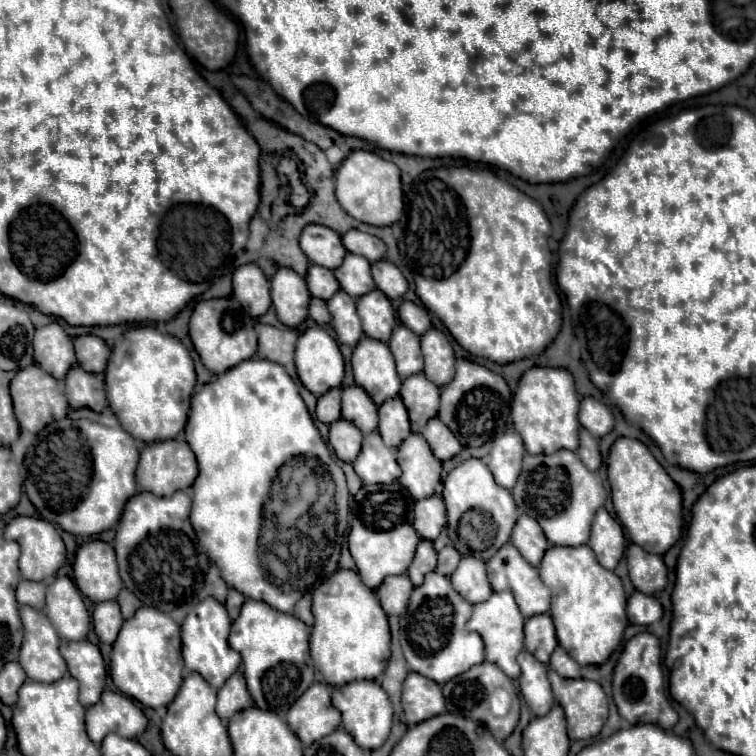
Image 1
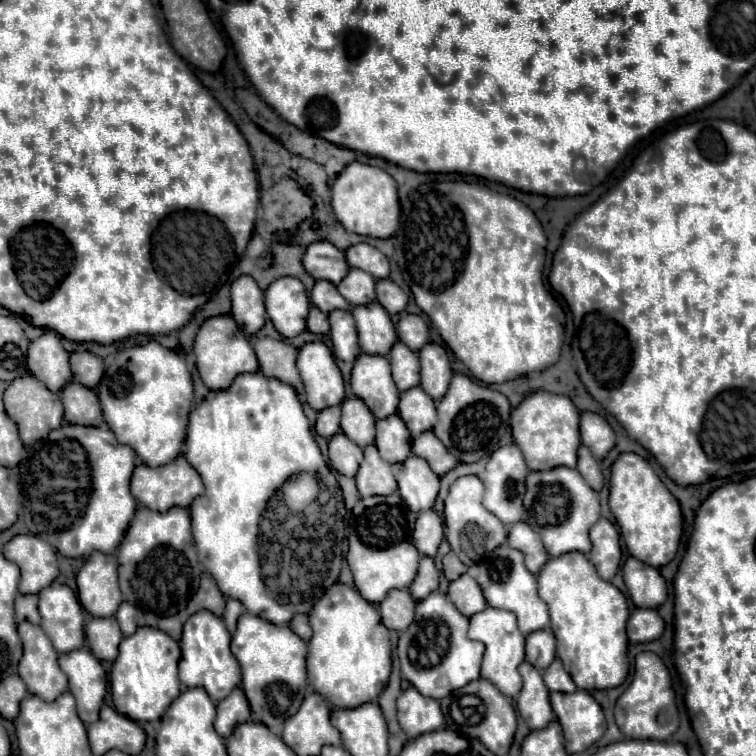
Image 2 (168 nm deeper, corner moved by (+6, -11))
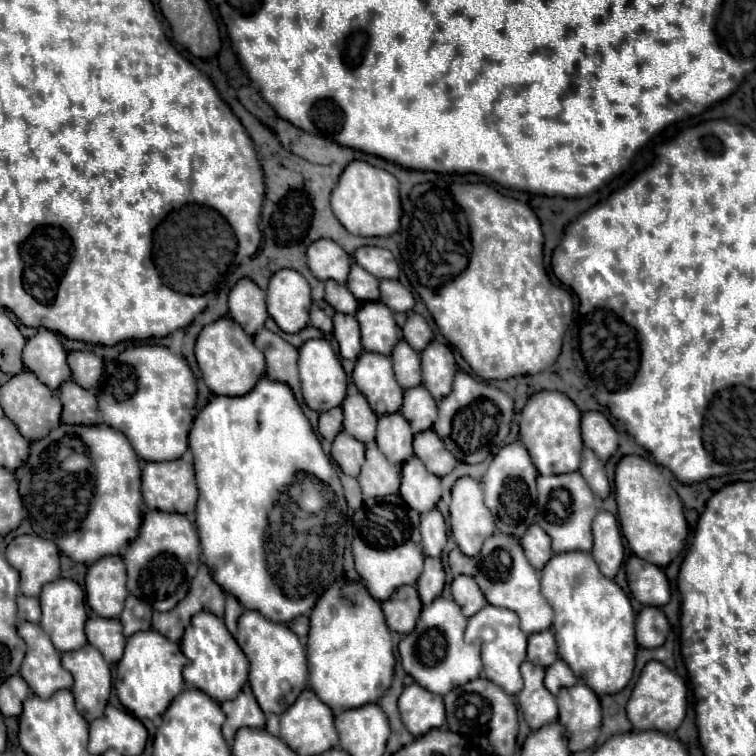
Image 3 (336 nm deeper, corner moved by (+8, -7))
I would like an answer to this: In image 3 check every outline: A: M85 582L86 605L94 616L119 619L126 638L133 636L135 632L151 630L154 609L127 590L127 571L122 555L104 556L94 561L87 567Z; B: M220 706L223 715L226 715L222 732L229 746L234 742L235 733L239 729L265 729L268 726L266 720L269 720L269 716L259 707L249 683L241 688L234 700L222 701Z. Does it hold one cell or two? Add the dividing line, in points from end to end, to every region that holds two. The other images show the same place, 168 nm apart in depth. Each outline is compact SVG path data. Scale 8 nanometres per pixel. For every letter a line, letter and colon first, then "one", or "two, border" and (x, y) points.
A: two, border (129, 593), (124, 600), (119, 618)
B: one

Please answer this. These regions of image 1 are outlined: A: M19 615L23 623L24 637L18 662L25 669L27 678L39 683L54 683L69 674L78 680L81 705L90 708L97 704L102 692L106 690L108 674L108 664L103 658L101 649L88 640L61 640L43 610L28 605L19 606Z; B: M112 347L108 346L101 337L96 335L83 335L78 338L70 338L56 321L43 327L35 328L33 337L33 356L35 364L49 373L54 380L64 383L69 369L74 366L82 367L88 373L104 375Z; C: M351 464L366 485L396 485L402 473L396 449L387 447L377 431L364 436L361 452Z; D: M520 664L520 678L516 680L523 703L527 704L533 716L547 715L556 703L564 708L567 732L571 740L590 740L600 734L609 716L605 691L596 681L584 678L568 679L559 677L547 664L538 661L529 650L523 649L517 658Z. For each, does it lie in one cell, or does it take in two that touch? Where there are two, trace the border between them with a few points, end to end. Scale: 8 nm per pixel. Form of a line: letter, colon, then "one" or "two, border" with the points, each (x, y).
A: two, border (61, 640), (58, 650), (65, 661), (69, 673)
B: two, border (73, 338), (72, 344), (77, 365)
C: one
D: two, border (547, 668), (546, 675), (556, 702)

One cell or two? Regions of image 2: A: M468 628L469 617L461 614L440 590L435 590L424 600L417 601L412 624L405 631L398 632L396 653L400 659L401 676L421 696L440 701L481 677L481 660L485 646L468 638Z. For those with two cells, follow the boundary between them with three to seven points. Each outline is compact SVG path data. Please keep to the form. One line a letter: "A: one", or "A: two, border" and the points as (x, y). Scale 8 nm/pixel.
A: one

